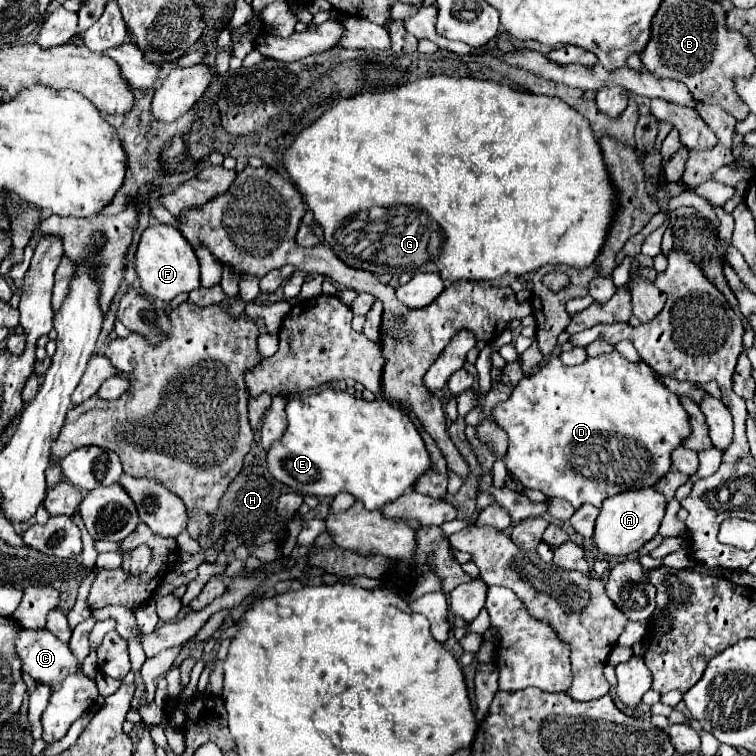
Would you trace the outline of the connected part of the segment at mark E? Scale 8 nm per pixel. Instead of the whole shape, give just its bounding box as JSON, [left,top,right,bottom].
[267,389,429,509]

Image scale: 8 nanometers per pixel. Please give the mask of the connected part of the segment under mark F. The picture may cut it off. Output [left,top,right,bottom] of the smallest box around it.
[135,225,199,301]

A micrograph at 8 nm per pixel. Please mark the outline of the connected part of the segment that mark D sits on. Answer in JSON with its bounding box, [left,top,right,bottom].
[491,351,691,509]

